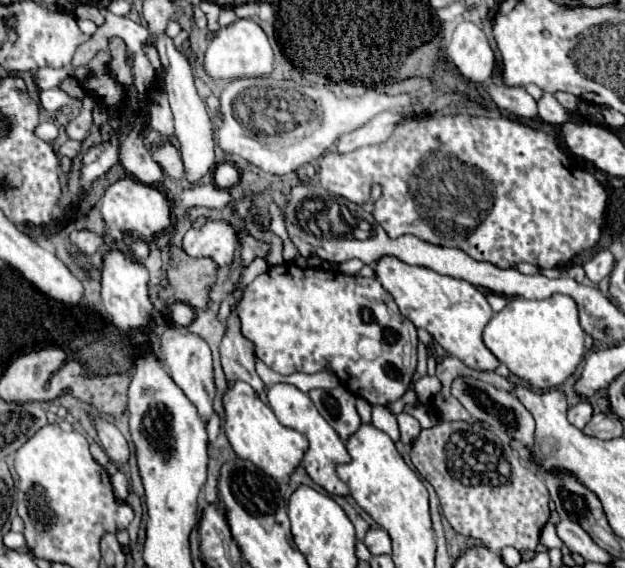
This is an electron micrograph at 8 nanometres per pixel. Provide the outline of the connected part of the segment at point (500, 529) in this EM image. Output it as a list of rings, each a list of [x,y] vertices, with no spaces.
[[[441,420],[433,428],[423,428],[419,440],[409,454],[417,472],[435,488],[443,516],[463,536],[481,540],[491,550],[513,546],[517,550],[535,550],[539,534],[549,520],[549,492],[533,468],[525,466],[511,448],[503,444],[497,434],[479,422],[447,422]]]

